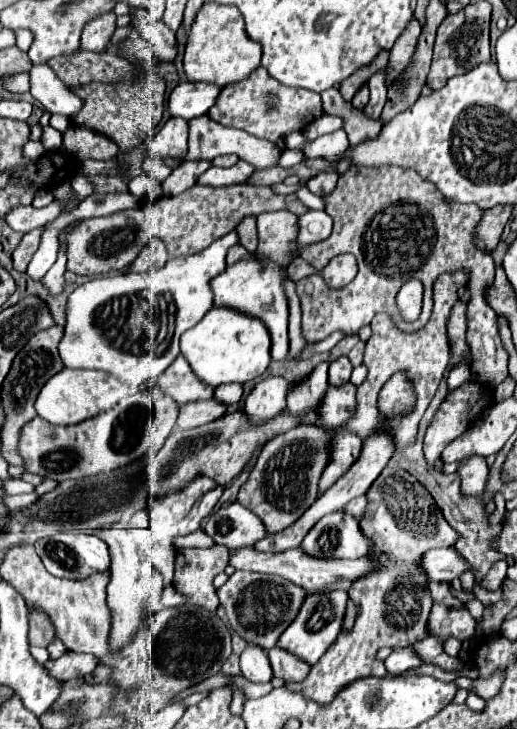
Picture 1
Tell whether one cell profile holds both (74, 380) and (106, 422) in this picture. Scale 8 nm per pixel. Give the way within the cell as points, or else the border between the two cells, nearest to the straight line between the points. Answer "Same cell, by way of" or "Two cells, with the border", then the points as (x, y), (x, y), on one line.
Two cells, with the border (37, 416), (56, 426), (77, 425), (77, 423), (82, 423), (91, 419), (91, 417), (96, 417), (112, 409), (115, 405)

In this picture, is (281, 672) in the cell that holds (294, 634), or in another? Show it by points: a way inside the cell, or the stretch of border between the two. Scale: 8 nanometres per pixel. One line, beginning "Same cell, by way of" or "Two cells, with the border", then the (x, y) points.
Two cells, with the border (276, 646), (279, 649), (283, 649), (283, 651), (288, 651), (291, 655), (295, 655), (295, 657), (299, 657), (299, 659), (302, 659), (311, 666)

